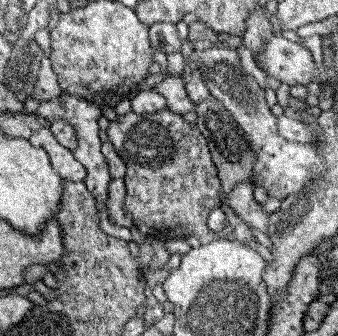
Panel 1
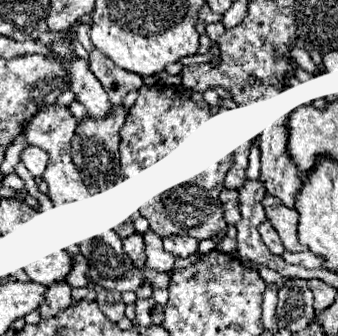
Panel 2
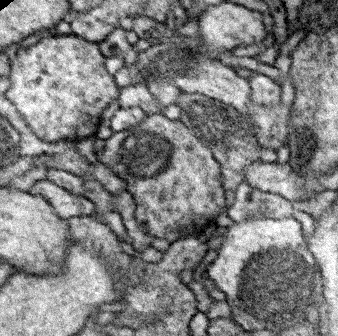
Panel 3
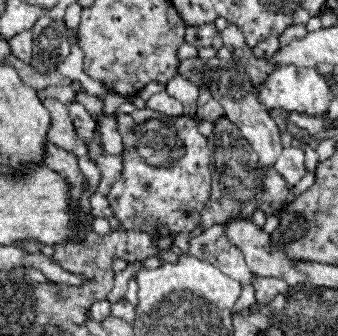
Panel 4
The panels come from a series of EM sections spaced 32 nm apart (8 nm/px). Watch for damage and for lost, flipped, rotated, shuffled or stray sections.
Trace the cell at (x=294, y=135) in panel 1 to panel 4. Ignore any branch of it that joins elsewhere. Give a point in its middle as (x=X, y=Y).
(x=289, y=164)

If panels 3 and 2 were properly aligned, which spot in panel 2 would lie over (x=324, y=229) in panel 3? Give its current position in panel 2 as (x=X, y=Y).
(x=73, y=14)

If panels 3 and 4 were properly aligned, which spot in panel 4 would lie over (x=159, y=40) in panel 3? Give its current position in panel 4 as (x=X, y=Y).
(x=238, y=59)

